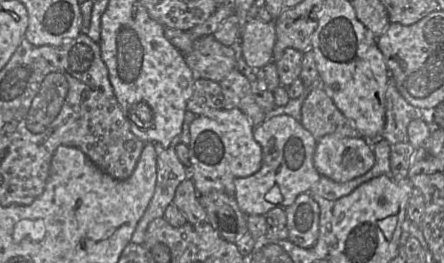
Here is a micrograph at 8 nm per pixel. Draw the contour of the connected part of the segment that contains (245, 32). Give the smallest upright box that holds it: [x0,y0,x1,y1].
[238,18,276,69]

